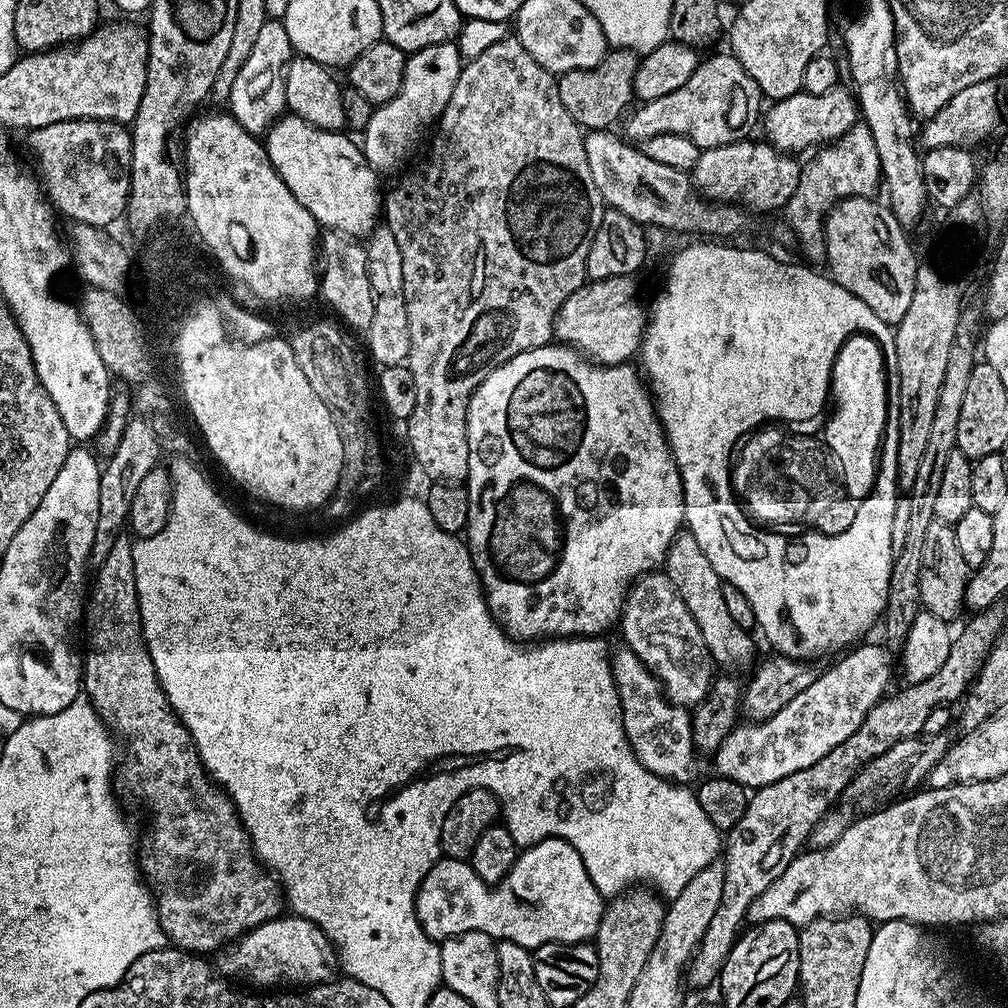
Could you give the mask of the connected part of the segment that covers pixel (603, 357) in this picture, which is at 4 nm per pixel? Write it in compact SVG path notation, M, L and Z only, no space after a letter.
M619 276L609 280L584 283L577 292L570 294L570 298L566 298L566 302L558 310L554 325L555 339L559 343L571 345L577 352L598 364L629 363L639 353L646 327L646 308L640 305L640 300L636 297L636 282L635 279L627 276Z

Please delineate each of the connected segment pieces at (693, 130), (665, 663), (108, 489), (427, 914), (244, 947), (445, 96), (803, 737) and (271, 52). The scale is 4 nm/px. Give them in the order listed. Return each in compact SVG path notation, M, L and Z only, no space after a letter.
M725 54L725 56L712 56L709 60L707 57L701 59L694 74L690 74L688 81L678 86L674 94L665 94L663 98L643 101L639 105L640 109L636 113L633 111L627 117L628 125L625 126L623 135L629 141L643 142L646 138L654 138L658 134L682 134L690 138L690 142L694 142L702 150L714 146L726 146L739 140L749 139L753 135L752 127L755 124L757 127L762 116L760 103L762 103L762 97L758 82L754 82L754 78L746 74L742 62L738 62L736 56Z
M663 571L649 572L629 587L618 628L624 631L623 643L655 674L672 703L691 709L704 701L714 679L714 661L702 642L698 622L690 618L686 602L672 589Z
M129 419L126 430L122 434L122 442L114 450L112 456L107 457L106 463L100 469L100 485L98 486L98 526L96 527L96 541L92 547L93 565L99 566L106 562L106 554L114 547L116 537L125 531L130 514L130 506L134 506L134 493L137 492L142 478L150 474L150 470L161 463L162 449L154 430L145 420Z
M550 836L548 839L538 842L534 846L523 849L517 855L514 866L506 874L506 878L502 878L497 884L487 884L482 878L478 878L478 874L472 869L471 863L468 860L450 860L441 858L436 861L436 864L428 873L426 878L420 883L420 889L416 891L416 917L422 926L422 930L430 939L437 942L443 942L454 938L458 934L466 934L467 932L485 932L487 936L491 936L493 940L499 942L509 940L518 946L535 950L541 948L543 944L582 944L591 941L596 935L598 926L604 917L606 907L605 897L600 895L600 892L594 886L594 882L590 882L590 874L584 865L584 859L578 854L578 850L574 850L574 846L570 846L568 841L560 840L556 836Z
M284 914L277 920L267 920L265 924L252 928L235 941L234 946L225 947L216 958L217 960L214 960L215 967L225 977L237 976L240 980L249 980L250 983L257 984L260 987L257 989L260 990L276 990L279 989L276 988L279 984L288 984L284 986L327 984L338 972L338 957L331 940L327 939L316 925L309 924L306 918L295 914Z
M452 42L426 46L405 59L404 81L396 99L379 105L372 113L370 126L362 133L364 157L377 173L385 174L398 167L407 158L408 151L423 138L424 131L439 121L446 102L450 102L450 94L454 94L454 82L458 82L461 67L460 49Z
M883 643L863 644L845 651L841 655L845 656L833 668L821 671L814 683L806 686L806 690L802 690L802 694L798 694L798 698L793 698L787 706L782 706L778 714L765 720L737 723L714 753L715 775L730 778L749 790L765 788L778 782L778 778L786 778L798 770L814 766L814 762L818 762L818 758L826 758L834 746L842 746L842 742L846 742L846 738L850 738L850 734L862 726L862 718L866 718L866 714L870 714L873 706L883 700L889 691L888 679L892 676L892 664L888 661L889 649Z
M269 18L254 42L254 50L250 50L250 58L242 62L242 70L238 70L238 78L234 78L234 86L230 90L227 103L230 115L247 132L267 133L272 125L285 115L288 106L286 76L288 63L291 62L293 55L294 49L290 42L290 34L286 34L286 26L281 21Z

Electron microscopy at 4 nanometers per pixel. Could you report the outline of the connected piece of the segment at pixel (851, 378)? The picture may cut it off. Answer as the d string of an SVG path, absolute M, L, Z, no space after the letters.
M848 360L848 364L836 364L836 381L832 384L835 387L837 403L834 408L834 417L827 425L827 439L831 440L834 458L838 458L851 492L856 492L856 496L862 496L868 491L868 484L871 484L874 466L872 456L875 453L880 424L883 424L884 380L880 380L880 368L872 368L872 364L860 364L860 360Z

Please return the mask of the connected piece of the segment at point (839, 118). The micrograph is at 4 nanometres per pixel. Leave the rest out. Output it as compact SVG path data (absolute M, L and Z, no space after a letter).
M844 86L826 90L826 94L810 94L801 90L790 98L775 101L771 107L762 116L762 128L764 124L764 132L768 135L765 136L767 143L779 152L789 154L800 154L803 148L815 149L817 146L837 141L858 123L855 95Z

